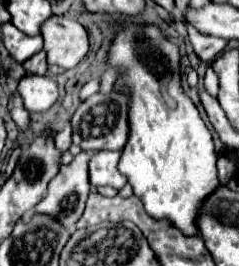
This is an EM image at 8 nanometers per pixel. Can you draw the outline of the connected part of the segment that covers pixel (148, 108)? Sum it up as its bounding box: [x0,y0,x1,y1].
[109,21,221,237]

